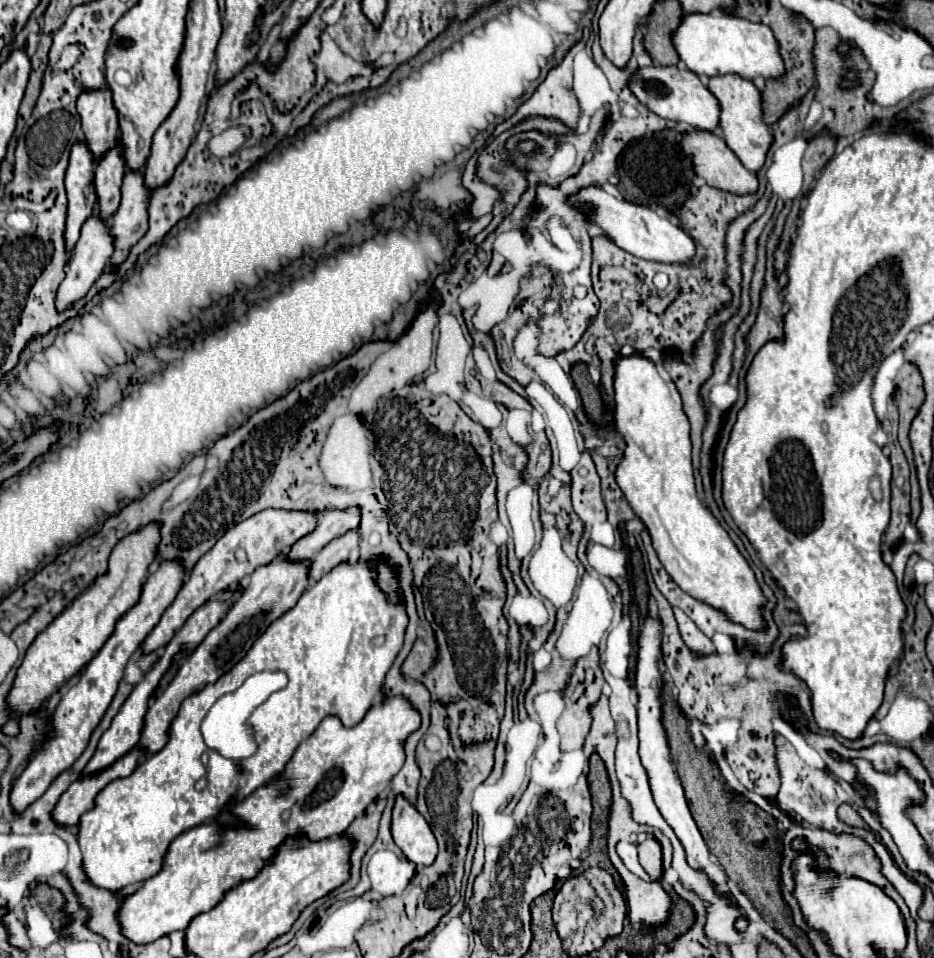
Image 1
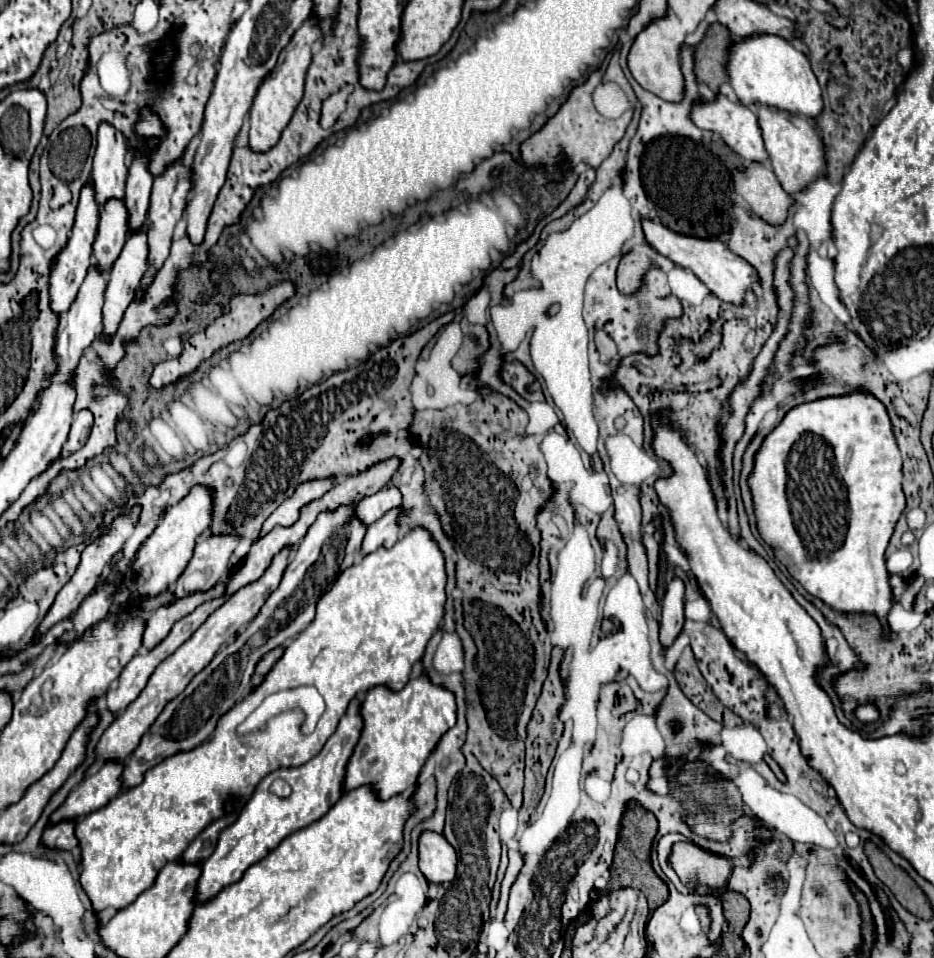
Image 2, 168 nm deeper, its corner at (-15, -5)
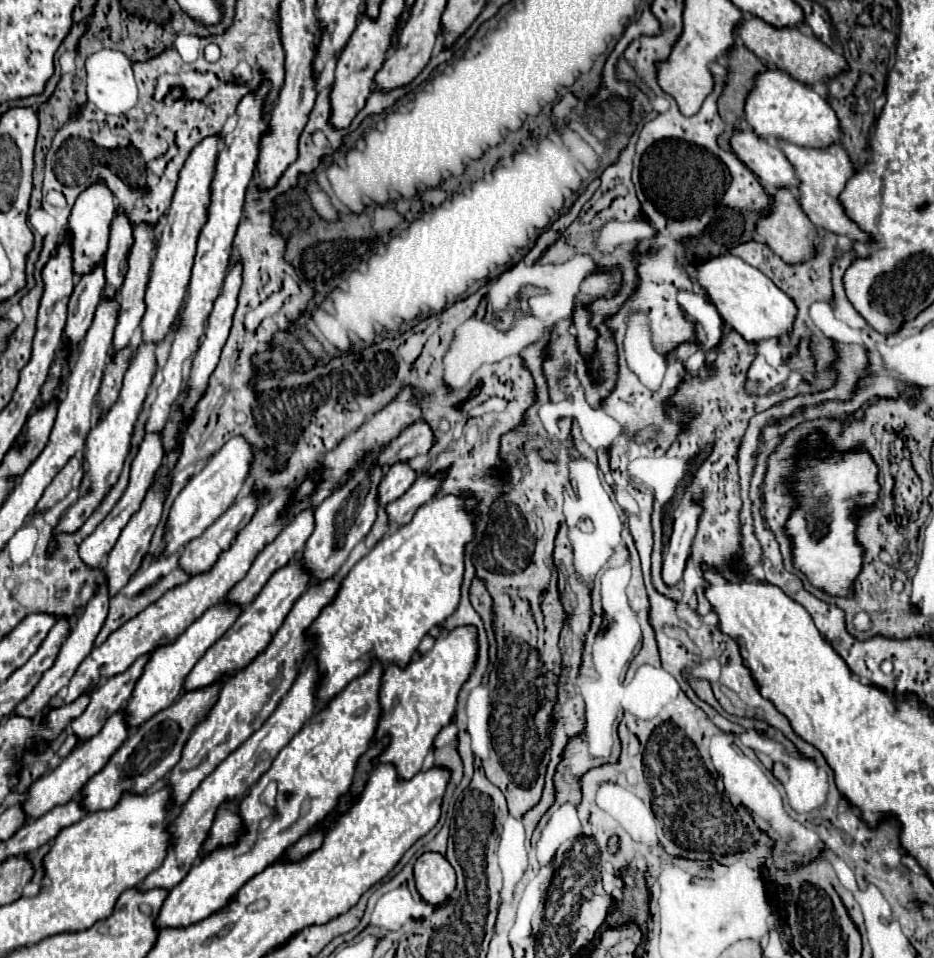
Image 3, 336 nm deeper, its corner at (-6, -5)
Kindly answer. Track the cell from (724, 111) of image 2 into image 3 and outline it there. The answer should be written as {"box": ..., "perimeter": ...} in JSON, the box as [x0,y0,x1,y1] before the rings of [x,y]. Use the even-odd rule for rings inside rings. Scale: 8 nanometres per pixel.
{"box":[730,127,798,193],"perimeter":[[[750,127],[742,131],[730,129],[730,145],[736,157],[760,179],[768,193],[774,193],[778,187],[798,185],[794,169],[778,145],[768,139],[758,139]]]}

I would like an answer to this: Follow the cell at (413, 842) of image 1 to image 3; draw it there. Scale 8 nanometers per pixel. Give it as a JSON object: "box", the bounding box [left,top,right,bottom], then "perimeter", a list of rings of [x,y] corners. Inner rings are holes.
{"box":[414,851,456,905],"perimeter":[[[428,851],[416,859],[414,865],[416,889],[424,901],[432,905],[440,905],[448,899],[448,895],[456,887],[456,875],[452,865],[444,855]]]}

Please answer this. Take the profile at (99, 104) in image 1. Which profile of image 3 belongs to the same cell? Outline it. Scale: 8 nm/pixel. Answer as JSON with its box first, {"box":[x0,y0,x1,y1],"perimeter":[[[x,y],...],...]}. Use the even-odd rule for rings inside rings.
{"box":[70,179,116,275],"perimeter":[[[98,179],[96,183],[92,183],[86,191],[80,193],[80,197],[76,199],[74,207],[72,207],[72,215],[70,215],[70,231],[72,231],[72,259],[74,259],[74,273],[84,275],[88,273],[98,261],[102,261],[106,247],[108,247],[108,235],[110,235],[110,223],[112,217],[116,213],[114,207],[114,195],[112,191],[106,187],[106,183],[102,183],[102,179]]]}

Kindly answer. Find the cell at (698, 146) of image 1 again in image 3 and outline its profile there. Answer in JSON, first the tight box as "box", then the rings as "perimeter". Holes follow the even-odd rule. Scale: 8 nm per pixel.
{"box":[756,187,816,263],"perimeter":[[[782,187],[782,191],[776,191],[772,195],[772,207],[766,215],[762,215],[756,223],[756,233],[768,243],[768,247],[780,255],[786,263],[798,263],[804,259],[810,259],[814,253],[814,245],[806,239],[808,233],[816,233],[810,219],[804,215],[804,211],[798,205],[798,195],[792,187]]]}

